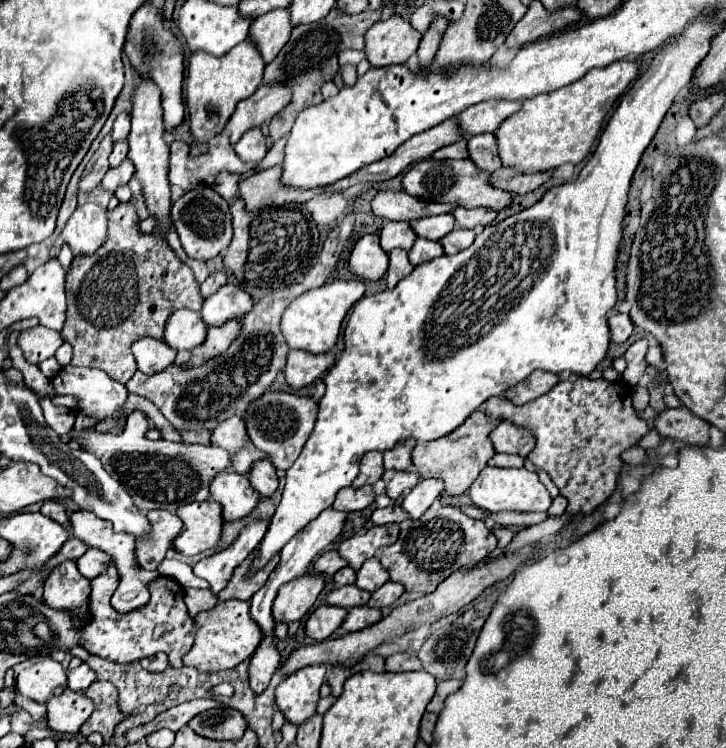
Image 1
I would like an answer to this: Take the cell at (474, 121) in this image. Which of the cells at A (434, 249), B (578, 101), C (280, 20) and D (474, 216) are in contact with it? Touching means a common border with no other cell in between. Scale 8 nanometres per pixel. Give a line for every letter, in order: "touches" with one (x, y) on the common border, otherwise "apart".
A: apart
B: touches (508, 116)
C: apart
D: apart

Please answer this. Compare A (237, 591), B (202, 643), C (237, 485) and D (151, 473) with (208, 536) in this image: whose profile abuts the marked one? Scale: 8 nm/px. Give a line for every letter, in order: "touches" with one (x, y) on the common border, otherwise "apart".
A: apart
B: apart
C: touches (221, 507)
D: touches (192, 501)

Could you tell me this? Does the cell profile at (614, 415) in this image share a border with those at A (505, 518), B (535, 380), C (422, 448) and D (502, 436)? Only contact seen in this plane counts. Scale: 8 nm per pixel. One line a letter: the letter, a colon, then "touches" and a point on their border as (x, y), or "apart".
A: touches (532, 525)
B: touches (531, 399)
C: touches (487, 416)
D: touches (522, 429)

